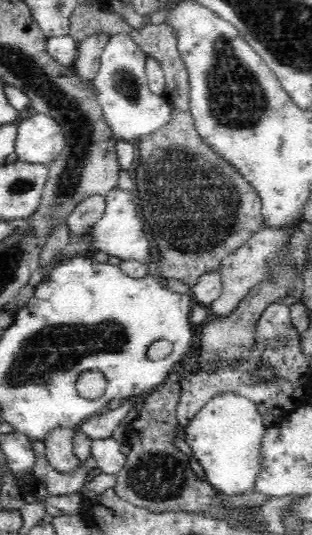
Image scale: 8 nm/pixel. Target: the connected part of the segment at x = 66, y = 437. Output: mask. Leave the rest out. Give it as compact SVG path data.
M54 429L43 441L47 460L60 473L70 473L80 467L81 461L73 450L74 432L74 429Z

